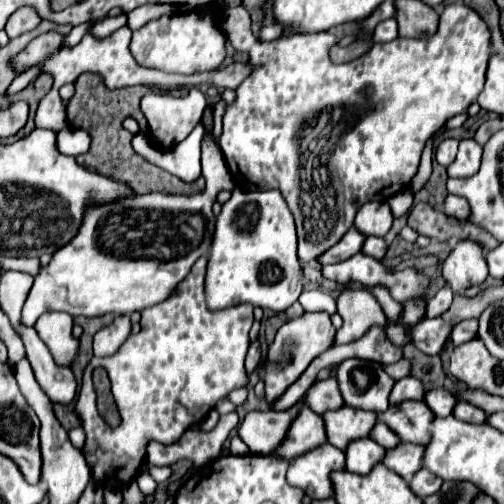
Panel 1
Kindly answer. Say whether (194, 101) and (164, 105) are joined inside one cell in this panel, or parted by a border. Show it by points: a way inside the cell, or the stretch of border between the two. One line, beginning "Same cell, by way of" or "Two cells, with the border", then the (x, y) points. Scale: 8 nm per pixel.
Same cell, by way of (179, 103)

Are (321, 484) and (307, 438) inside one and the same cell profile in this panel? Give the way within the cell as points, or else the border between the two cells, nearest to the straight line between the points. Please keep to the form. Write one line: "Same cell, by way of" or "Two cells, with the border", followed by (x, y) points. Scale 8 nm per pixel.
Two cells, with the border (292, 459), (297, 458), (297, 456), (302, 456), (303, 454), (306, 454), (306, 451), (314, 450), (315, 448), (318, 448), (319, 446), (328, 443)

